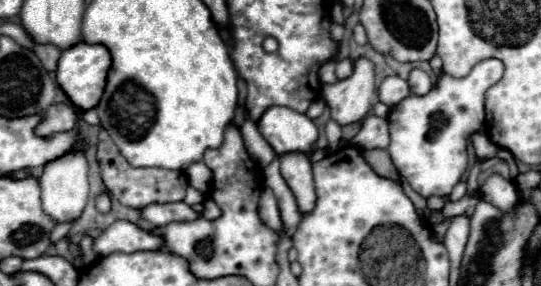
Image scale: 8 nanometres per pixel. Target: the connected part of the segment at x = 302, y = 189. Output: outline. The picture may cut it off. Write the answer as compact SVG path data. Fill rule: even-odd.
M285 152L279 156L281 174L287 186L293 190L299 210L305 214L313 210L315 204L315 190L313 190L313 176L311 176L311 162L305 152Z

